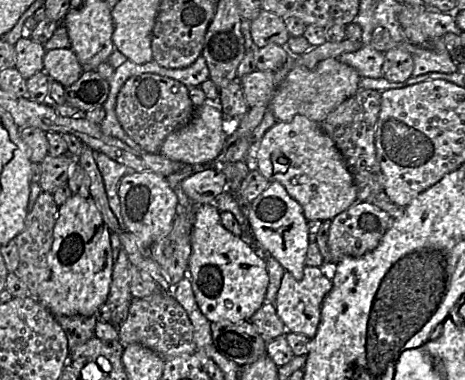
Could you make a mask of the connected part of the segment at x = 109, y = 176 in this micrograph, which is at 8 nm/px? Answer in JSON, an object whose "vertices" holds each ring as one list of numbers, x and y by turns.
{"vertices":[[94,152,94,158,104,181,109,206,118,221,118,227,124,228,125,225,121,216,118,186,124,175,134,171,114,161,102,152]]}

